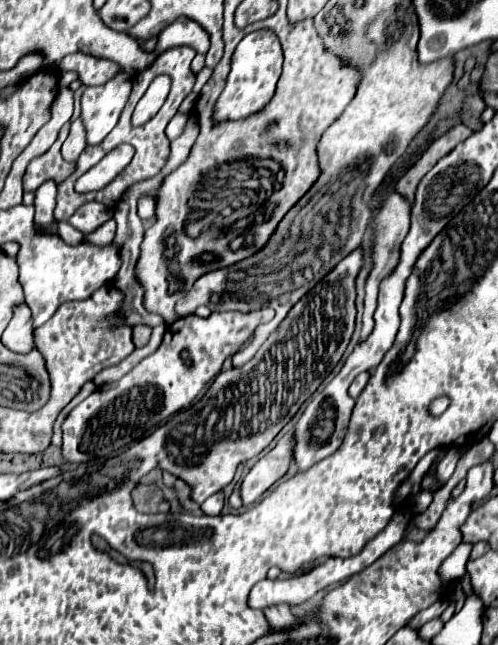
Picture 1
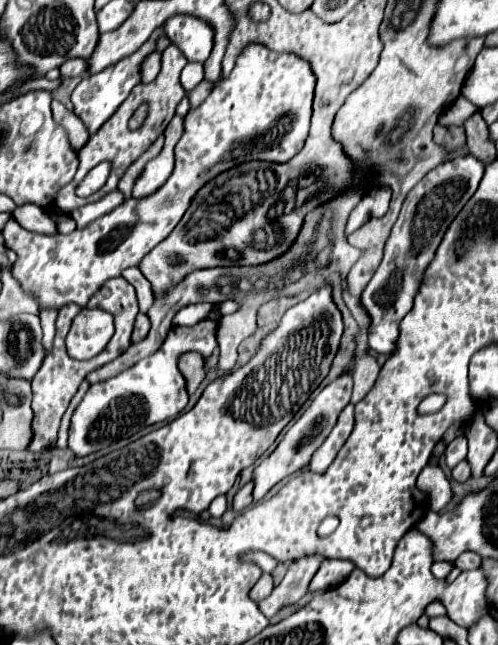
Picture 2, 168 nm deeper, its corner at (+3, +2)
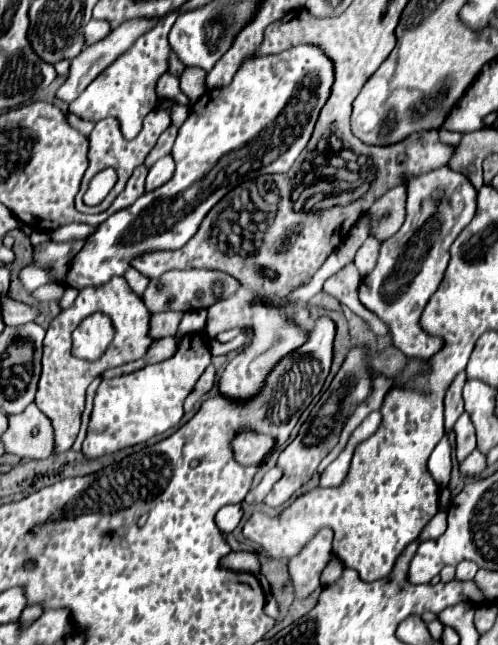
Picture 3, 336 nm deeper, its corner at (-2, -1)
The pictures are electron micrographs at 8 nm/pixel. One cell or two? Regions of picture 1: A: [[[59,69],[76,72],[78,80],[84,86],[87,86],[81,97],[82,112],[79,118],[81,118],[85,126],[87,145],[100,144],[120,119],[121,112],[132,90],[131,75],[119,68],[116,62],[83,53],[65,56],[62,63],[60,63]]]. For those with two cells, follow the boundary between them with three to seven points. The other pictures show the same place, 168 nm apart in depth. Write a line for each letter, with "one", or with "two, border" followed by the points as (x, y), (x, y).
A: two, border (120, 68), (101, 84), (87, 87)

